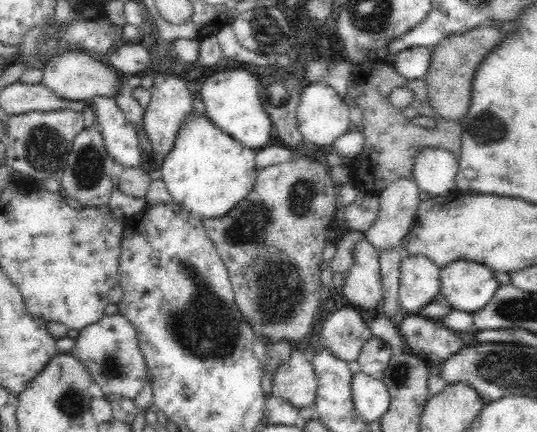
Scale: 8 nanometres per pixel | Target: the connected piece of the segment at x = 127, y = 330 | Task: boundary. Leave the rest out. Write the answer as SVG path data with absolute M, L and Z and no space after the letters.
M120 313L105 314L99 321L80 329L71 353L87 368L92 379L101 387L105 399L119 396L133 400L147 382L149 373L138 346L135 328Z

